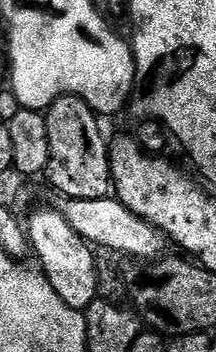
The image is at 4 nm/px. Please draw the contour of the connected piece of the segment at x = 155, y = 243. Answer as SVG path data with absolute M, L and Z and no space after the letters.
M112 196L103 199L68 199L64 202L63 212L67 223L75 229L84 241L98 250L110 249L113 253L122 253L125 257L141 257L142 262L160 258L166 252L167 239L151 223L139 219L123 203Z

